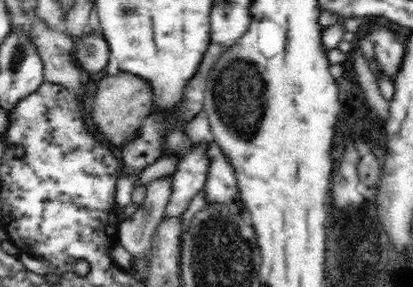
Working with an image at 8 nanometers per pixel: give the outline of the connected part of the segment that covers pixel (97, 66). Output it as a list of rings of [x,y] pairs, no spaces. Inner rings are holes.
[[[86,34],[82,39],[74,40],[74,59],[83,73],[92,77],[105,70],[110,58],[110,49],[104,38]]]

